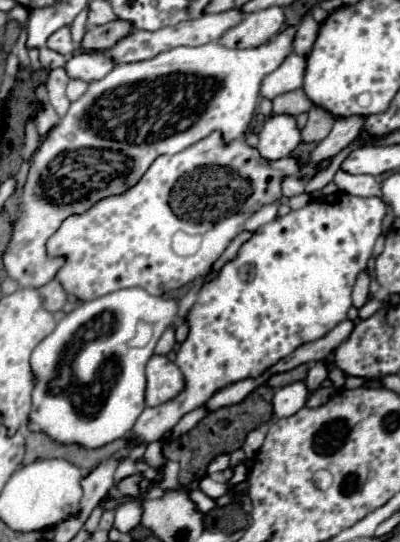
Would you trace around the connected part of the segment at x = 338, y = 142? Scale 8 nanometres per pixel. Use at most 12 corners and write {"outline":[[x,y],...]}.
{"outline":[[363,115],[337,119],[331,133],[315,147],[303,177],[317,173],[317,163],[335,157],[355,141]]}

